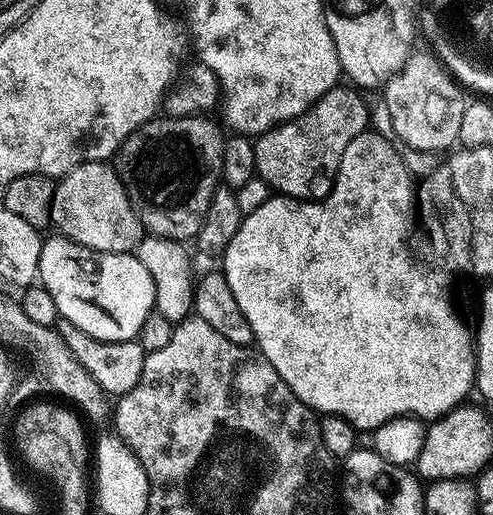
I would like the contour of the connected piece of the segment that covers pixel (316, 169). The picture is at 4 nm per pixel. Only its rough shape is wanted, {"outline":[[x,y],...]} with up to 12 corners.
{"outline":[[345,86],[253,140],[257,178],[321,201],[370,111]]}

